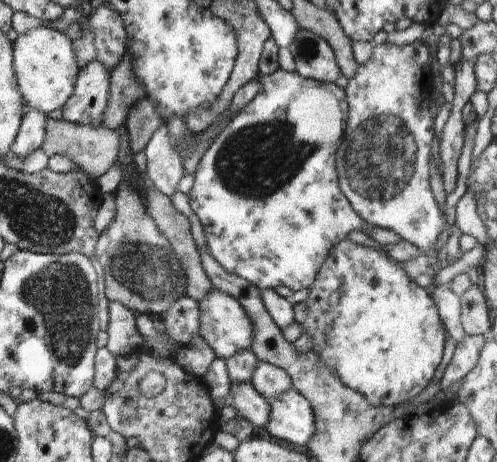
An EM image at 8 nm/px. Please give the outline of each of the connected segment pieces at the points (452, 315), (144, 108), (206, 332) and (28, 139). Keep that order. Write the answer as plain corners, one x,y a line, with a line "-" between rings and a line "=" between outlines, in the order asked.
444,282
440,286
436,285
430,296
439,310
447,336
450,336
458,344
466,336
460,320
460,297
455,292
452,292
448,282
=
142,97
130,110
125,122
130,152
136,154
144,150
146,143
160,125
164,123
154,105
=
210,289
199,302
199,335
210,345
217,358
226,360
235,352
249,349
253,339
253,326
242,305
233,296
218,289
=
34,109
21,118
17,138
11,146
11,151
17,157
25,159
30,153
41,148
47,118
43,112

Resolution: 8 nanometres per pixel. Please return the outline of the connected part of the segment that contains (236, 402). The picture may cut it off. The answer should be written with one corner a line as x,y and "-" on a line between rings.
232,383
228,402
241,416
254,426
264,427
270,414
269,402
252,386
252,383

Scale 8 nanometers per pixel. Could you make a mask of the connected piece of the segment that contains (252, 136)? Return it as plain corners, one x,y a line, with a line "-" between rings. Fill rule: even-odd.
280,68
272,74
260,75
259,79
261,87
258,94
244,108
241,108
227,122
220,134
216,135
216,138
209,143
209,147
202,155
194,172
194,184
187,195
194,214
202,223
209,253
222,265
226,272
247,280
250,284
259,288
260,291
278,287
288,287
293,291
302,290
302,288
309,289
322,263
335,244
344,241
352,230
361,230
369,234
374,228
354,212
339,187
334,154
336,154
336,150
342,142
343,130
347,123
348,105
345,90
338,87
336,83
323,83
314,79
307,79
300,76
296,71
288,72

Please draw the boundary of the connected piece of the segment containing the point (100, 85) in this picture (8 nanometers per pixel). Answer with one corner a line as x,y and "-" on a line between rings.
96,60
79,70
74,90
62,109
63,119
74,124
101,122
108,102
110,73

